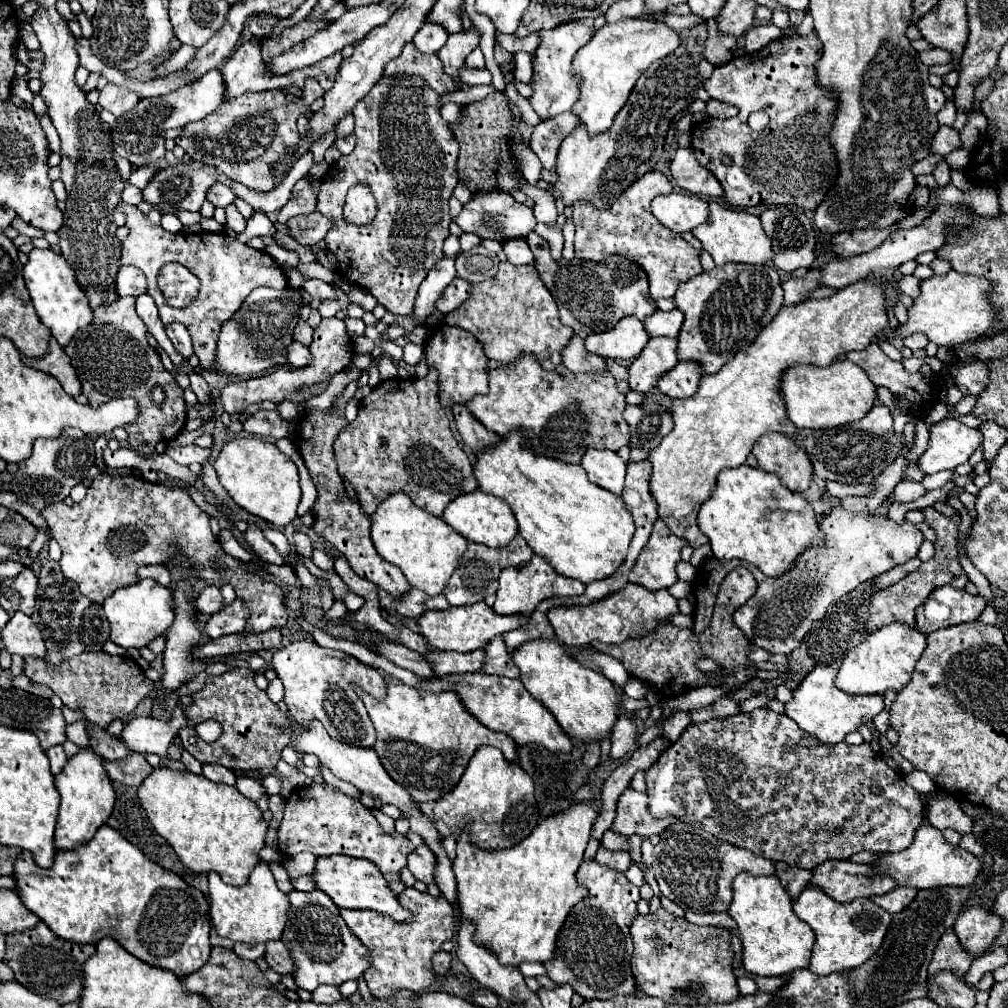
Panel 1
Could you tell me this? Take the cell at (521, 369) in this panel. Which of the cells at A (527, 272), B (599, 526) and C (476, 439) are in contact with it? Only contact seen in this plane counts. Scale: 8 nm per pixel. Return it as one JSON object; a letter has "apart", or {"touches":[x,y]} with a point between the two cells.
{"A":{"touches":[537,361]},"B":{"touches":[534,449]},"C":{"touches":[480,421]}}

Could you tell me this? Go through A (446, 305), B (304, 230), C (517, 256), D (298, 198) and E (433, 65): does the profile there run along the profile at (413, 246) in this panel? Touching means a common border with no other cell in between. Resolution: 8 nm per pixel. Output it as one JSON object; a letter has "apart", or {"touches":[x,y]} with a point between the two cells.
{"A":"apart","B":{"touches":[329,217]},"C":"apart","D":{"touches":[316,200]},"E":{"touches":[416,76]}}

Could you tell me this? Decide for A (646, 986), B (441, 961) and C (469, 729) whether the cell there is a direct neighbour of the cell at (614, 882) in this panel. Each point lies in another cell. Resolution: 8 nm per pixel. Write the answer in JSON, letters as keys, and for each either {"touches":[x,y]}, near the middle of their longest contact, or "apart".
{"A":{"touches":[632,954]},"B":"apart","C":"apart"}

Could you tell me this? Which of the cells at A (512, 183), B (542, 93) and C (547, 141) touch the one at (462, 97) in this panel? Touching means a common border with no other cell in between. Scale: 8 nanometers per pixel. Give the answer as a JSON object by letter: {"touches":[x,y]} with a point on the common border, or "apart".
{"A":{"touches":[479,99]},"B":"apart","C":"apart"}

